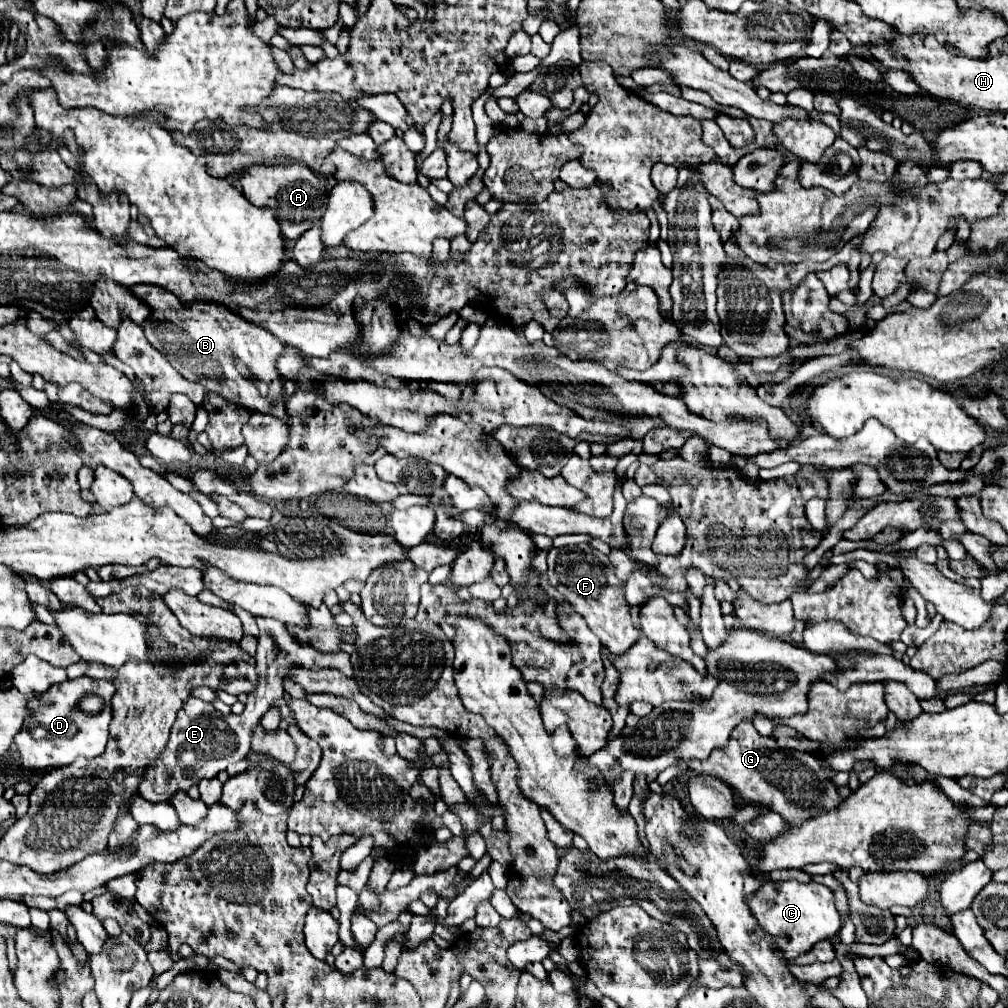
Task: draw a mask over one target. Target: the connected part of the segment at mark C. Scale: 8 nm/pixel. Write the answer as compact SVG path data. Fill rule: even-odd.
M780 881L764 883L760 893L748 901L752 913L760 921L760 927L776 935L780 949L788 959L796 959L800 953L810 951L818 941L834 939L842 927L840 913L834 905L834 893L820 883L798 883L798 881Z

